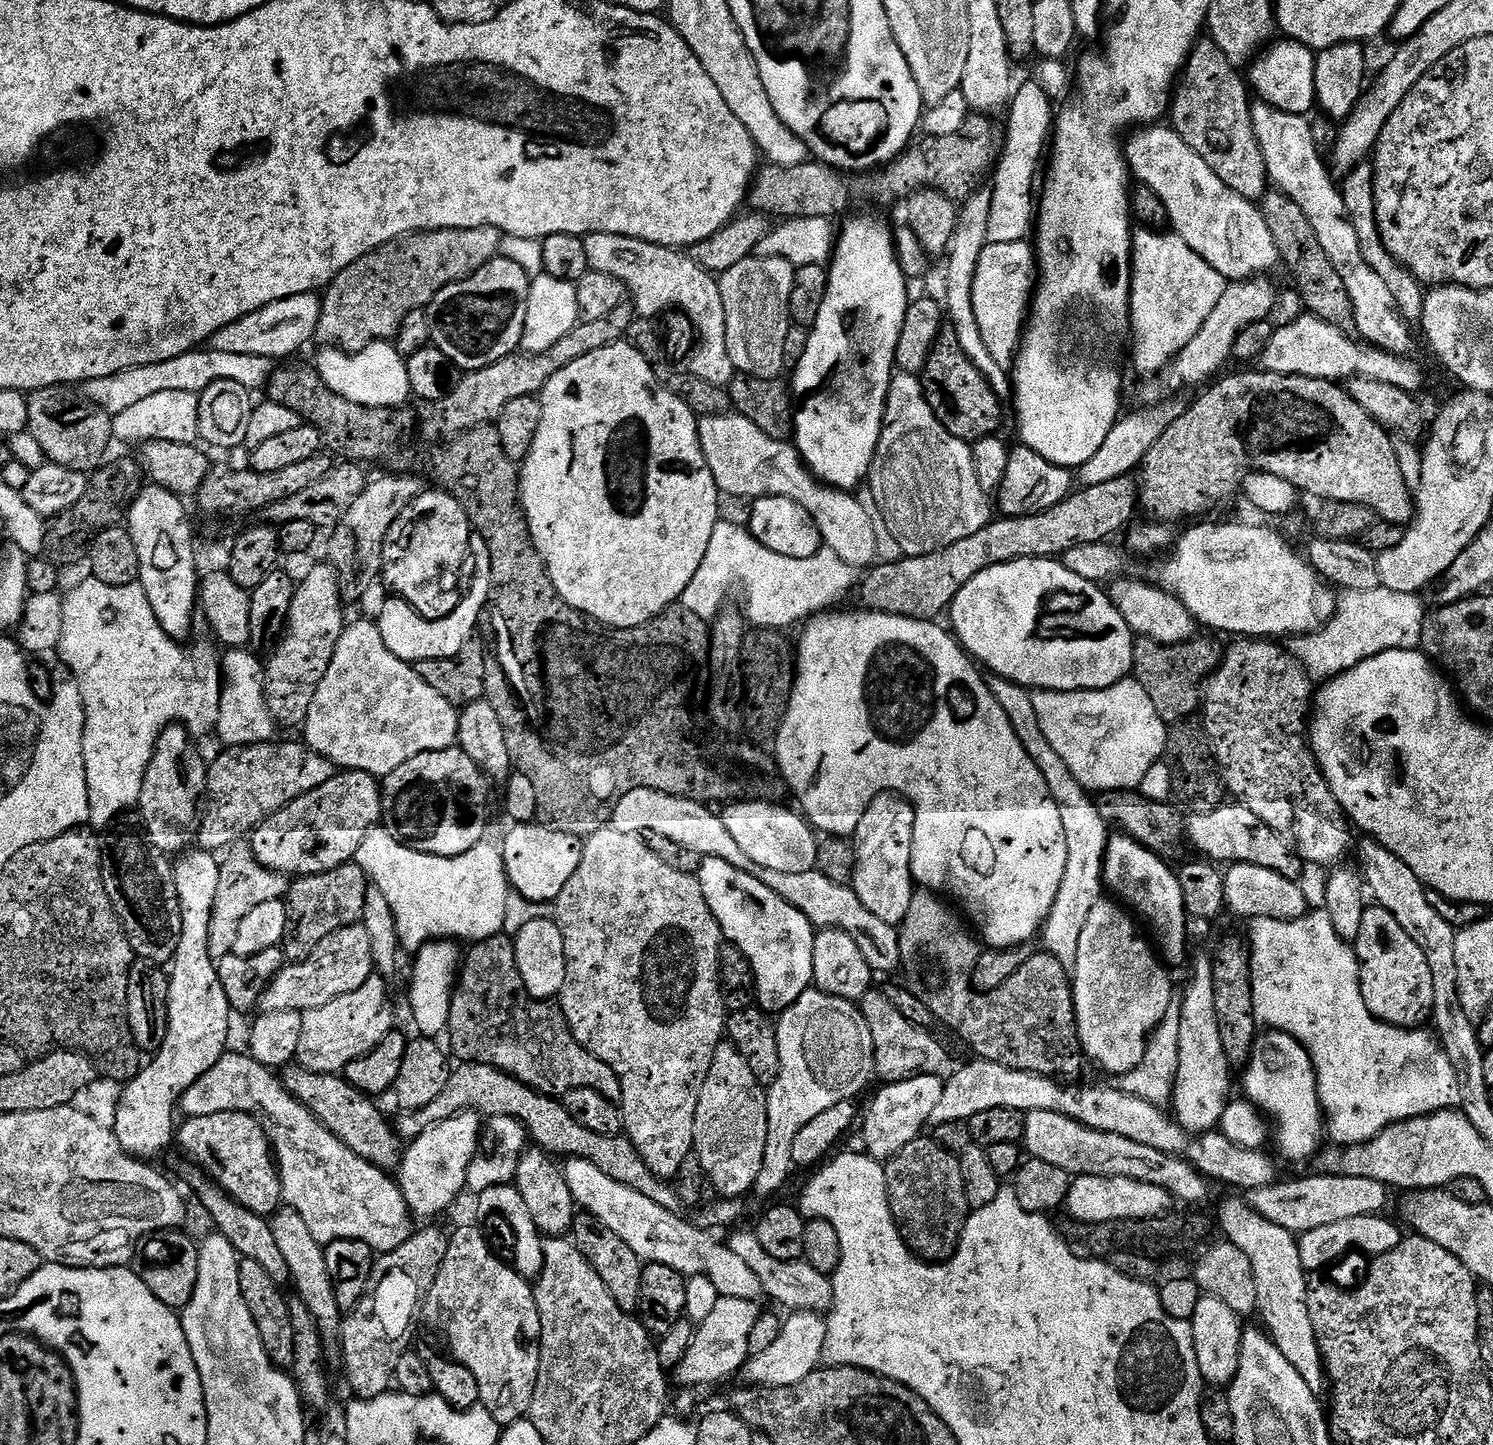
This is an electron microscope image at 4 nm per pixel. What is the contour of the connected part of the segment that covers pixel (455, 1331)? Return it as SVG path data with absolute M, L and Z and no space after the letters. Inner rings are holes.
M460 1228L455 1233L451 1233L446 1250L446 1258L442 1262L442 1270L438 1270L438 1278L434 1282L431 1295L436 1296L436 1304L440 1307L440 1320L444 1323L444 1332L448 1335L448 1344L452 1347L451 1355L457 1364L466 1366L470 1374L474 1374L474 1379L478 1381L478 1394L480 1404L501 1424L507 1426L527 1417L530 1410L530 1402L534 1398L534 1386L538 1382L538 1366L540 1365L540 1315L536 1305L536 1294L533 1285L525 1277L516 1271L511 1263L503 1264L498 1257L492 1253L492 1248L488 1245L488 1240L476 1228Z

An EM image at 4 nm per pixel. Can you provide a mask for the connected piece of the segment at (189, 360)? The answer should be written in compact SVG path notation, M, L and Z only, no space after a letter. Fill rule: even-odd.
M197 350L182 354L178 358L170 358L166 362L122 370L106 378L85 380L82 394L90 398L94 406L102 406L102 410L106 410L109 416L114 417L122 414L122 410L136 405L137 402L143 402L153 394L162 394L165 390L186 390L199 394L206 390L206 386L219 380L238 382L238 386L249 390L263 389L272 377L273 371L273 361L266 358L258 358L250 354L222 354L211 350Z

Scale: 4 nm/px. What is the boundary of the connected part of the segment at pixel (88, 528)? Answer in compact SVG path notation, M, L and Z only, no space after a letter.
M135 459L120 460L117 464L109 463L108 472L100 470L91 477L86 494L78 498L70 510L60 516L53 516L47 521L48 533L44 547L47 555L57 565L76 564L80 559L87 557L90 552L93 538L102 534L108 528L117 527L125 519L128 507L132 505L142 487L142 468Z

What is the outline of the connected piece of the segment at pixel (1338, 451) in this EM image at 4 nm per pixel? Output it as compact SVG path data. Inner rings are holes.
M1263 370L1256 372L1236 372L1233 376L1225 375L1217 379L1196 401L1185 407L1178 419L1154 442L1154 446L1144 455L1144 462L1138 469L1138 480L1140 485L1140 508L1148 511L1153 521L1173 522L1172 520L1188 520L1191 516L1204 518L1207 512L1212 512L1215 508L1223 506L1227 500L1232 500L1241 491L1245 478L1250 472L1265 472L1274 474L1286 482L1290 482L1301 493L1309 492L1312 496L1317 496L1317 501L1327 502L1354 502L1358 506L1366 506L1383 523L1399 524L1401 526L1411 525L1414 519L1414 492L1406 486L1406 478L1402 478L1402 469L1398 467L1398 458L1394 454L1392 445L1393 437L1378 423L1339 383L1330 380L1315 380L1305 376L1287 376L1286 374L1274 374Z

